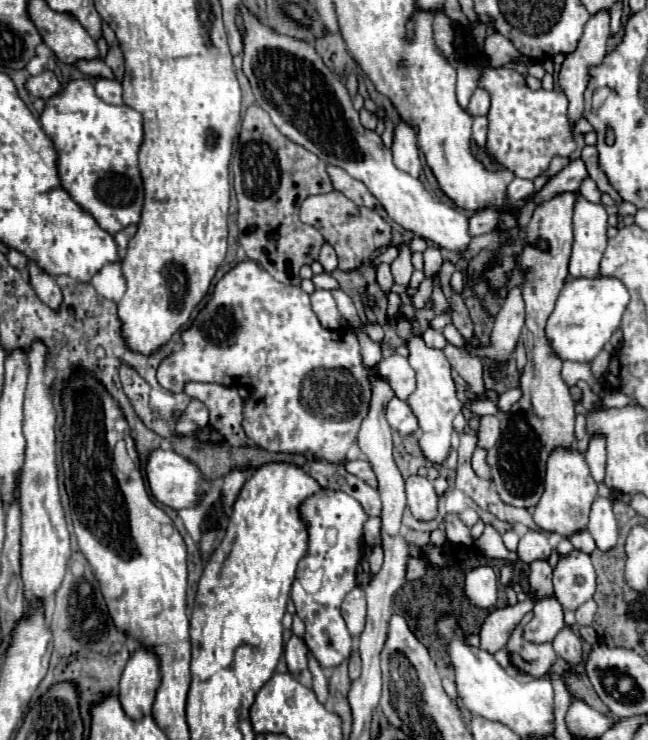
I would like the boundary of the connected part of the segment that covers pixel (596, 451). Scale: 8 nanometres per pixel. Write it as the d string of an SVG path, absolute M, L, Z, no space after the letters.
M594 435L588 451L586 451L586 463L590 467L590 475L596 483L604 481L604 467L606 467L606 443L602 435Z

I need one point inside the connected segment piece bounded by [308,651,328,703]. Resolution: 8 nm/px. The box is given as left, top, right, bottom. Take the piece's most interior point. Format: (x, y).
(319, 682)

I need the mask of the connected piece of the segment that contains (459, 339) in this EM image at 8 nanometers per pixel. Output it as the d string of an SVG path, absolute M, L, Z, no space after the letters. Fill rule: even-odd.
M447 325L442 333L448 343L452 343L457 347L464 347L466 343L464 341L464 337L460 335L459 331L454 327L454 325Z

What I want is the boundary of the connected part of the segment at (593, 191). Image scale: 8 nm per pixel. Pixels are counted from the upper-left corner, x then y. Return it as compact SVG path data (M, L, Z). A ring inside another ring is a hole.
M588 177L584 183L582 183L582 187L580 187L580 195L582 197L586 197L588 201L592 201L592 203L598 203L600 201L600 189L596 187L596 183Z

